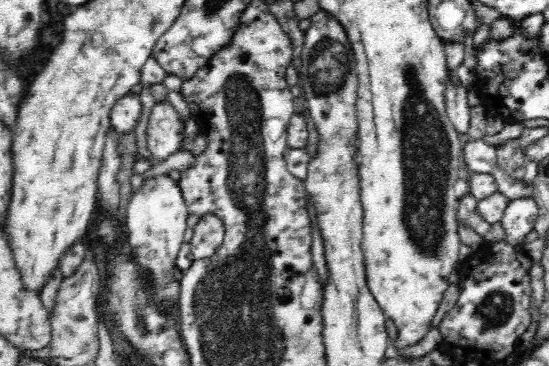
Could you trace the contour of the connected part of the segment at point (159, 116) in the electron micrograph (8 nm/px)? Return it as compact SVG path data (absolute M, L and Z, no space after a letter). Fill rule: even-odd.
M169 101L155 103L145 130L145 148L155 160L165 160L178 150L183 128L183 119Z

